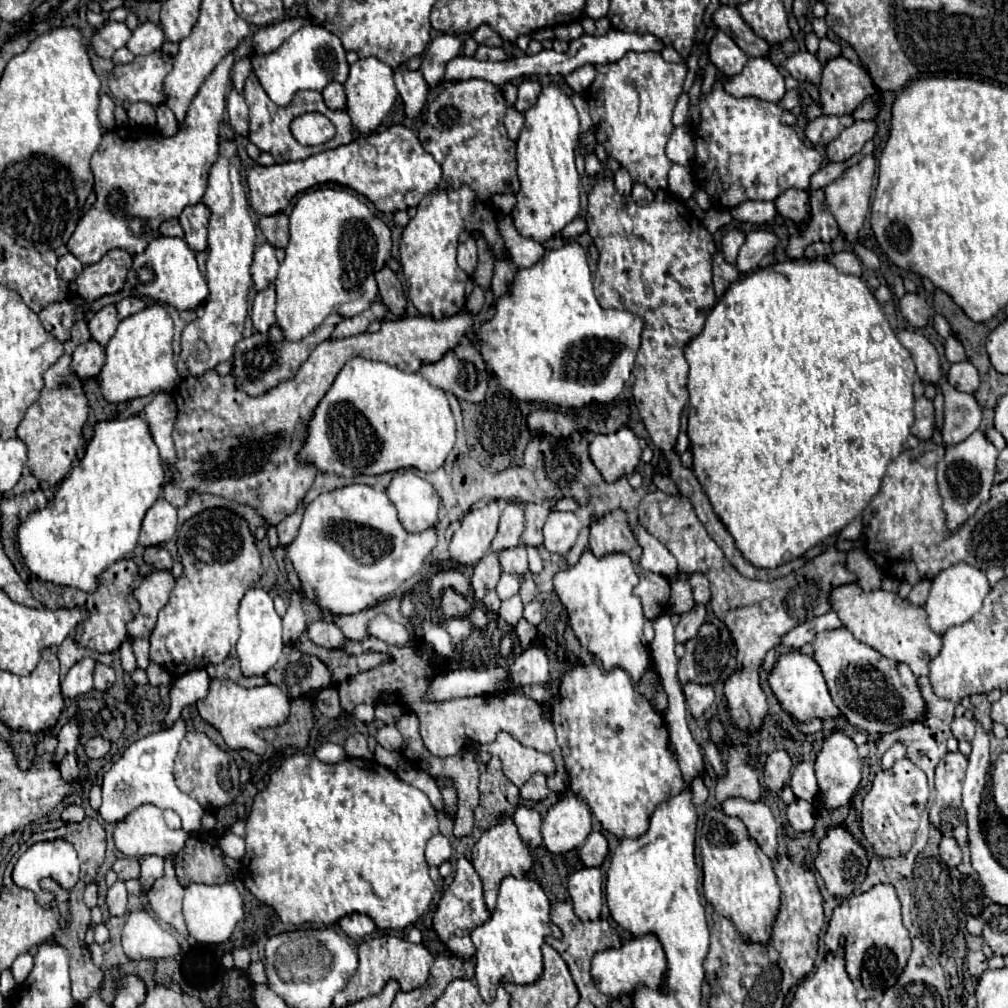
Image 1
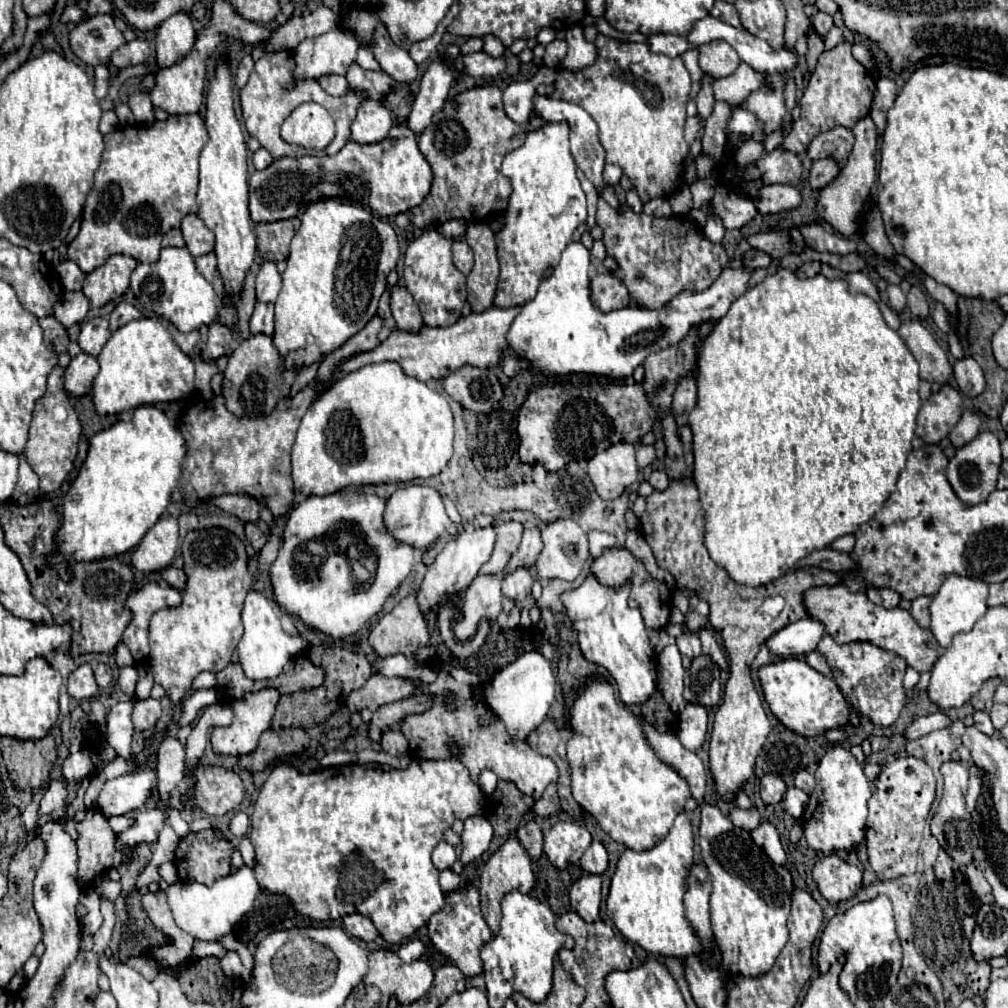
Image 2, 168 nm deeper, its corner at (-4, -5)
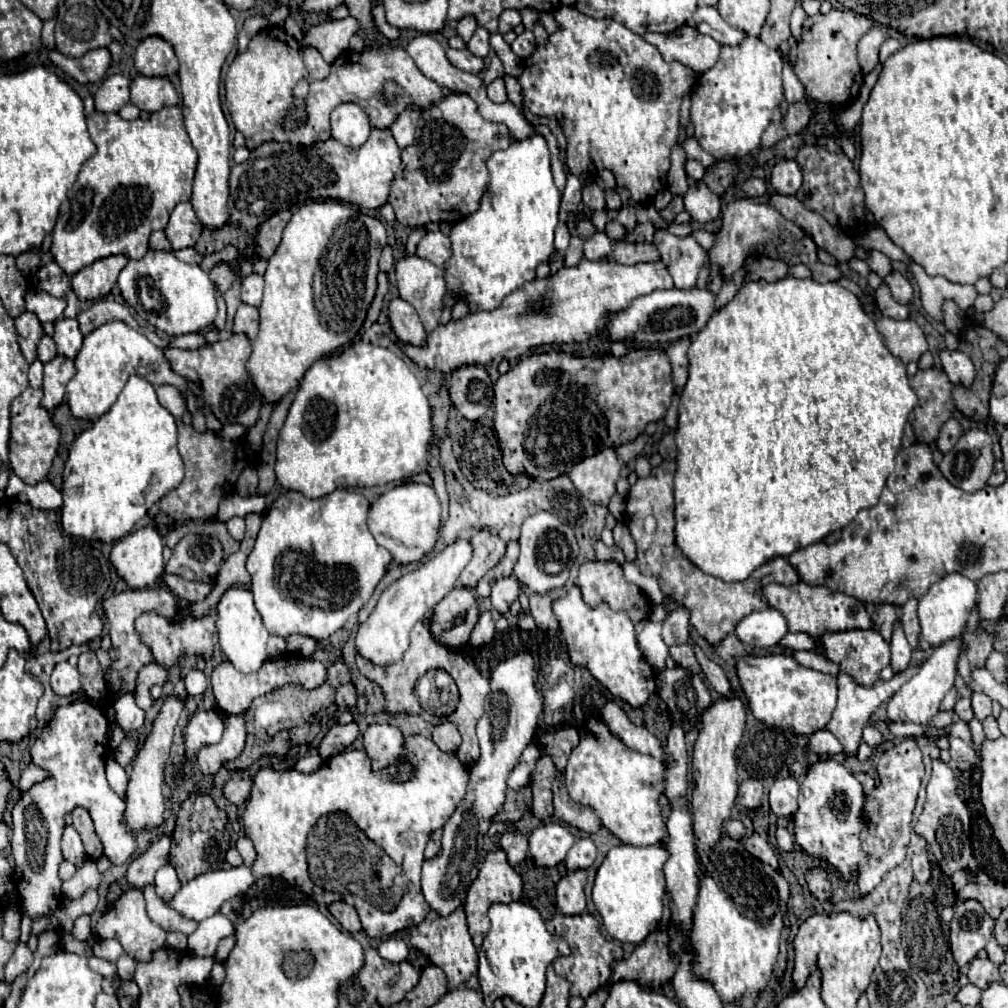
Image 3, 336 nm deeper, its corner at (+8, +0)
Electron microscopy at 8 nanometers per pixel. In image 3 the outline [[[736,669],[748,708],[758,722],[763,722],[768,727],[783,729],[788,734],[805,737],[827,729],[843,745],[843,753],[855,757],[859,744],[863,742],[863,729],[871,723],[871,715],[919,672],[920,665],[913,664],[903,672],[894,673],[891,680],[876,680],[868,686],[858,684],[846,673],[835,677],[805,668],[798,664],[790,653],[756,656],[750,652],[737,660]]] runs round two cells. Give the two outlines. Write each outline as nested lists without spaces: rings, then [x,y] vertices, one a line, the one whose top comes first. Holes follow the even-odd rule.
[[[750,652],[737,660],[736,669],[748,708],[758,722],[805,737],[826,729],[837,703],[837,677],[801,666],[790,653],[756,656]]]
[[[913,664],[913,666],[907,667],[903,672],[894,673],[891,680],[876,680],[874,684],[868,686],[858,684],[852,676],[846,673],[840,673],[836,676],[838,682],[838,698],[835,709],[833,709],[833,715],[826,729],[843,745],[843,753],[846,756],[857,756],[857,748],[859,748],[859,744],[863,742],[863,737],[861,737],[863,729],[867,724],[871,723],[871,715],[878,710],[883,702],[889,701],[893,694],[895,694],[905,682],[908,682],[914,674],[917,674],[919,670],[920,665]]]

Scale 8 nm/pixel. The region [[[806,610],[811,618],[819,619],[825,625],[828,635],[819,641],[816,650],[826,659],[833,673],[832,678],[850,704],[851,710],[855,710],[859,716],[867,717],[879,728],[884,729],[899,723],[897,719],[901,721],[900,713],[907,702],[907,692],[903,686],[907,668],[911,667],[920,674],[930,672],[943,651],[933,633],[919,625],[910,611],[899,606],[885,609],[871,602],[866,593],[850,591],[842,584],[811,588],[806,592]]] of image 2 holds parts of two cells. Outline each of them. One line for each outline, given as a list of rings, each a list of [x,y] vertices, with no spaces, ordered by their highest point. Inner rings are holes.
[[[842,584],[811,588],[806,592],[806,610],[811,618],[819,619],[825,625],[826,632],[839,644],[857,641],[871,643],[898,655],[908,667],[920,674],[932,671],[943,651],[933,633],[919,625],[910,611],[899,606],[885,609],[871,602],[866,593],[850,591]]]
[[[829,634],[819,641],[816,650],[826,659],[833,673],[832,678],[851,710],[883,729],[899,723],[897,719],[901,721],[900,713],[907,702],[903,679],[908,668],[901,657],[865,641],[839,644]]]

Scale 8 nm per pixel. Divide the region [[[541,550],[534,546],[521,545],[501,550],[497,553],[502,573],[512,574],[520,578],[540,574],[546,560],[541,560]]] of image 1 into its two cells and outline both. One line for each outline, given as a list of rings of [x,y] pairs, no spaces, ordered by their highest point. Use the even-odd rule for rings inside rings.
[[[518,545],[497,553],[502,573],[520,578],[529,576],[526,547]]]
[[[529,546],[526,547],[526,552],[528,557],[529,576],[540,574],[546,562],[545,559],[541,560],[541,556],[539,556],[541,550],[539,548],[535,548],[534,546]]]

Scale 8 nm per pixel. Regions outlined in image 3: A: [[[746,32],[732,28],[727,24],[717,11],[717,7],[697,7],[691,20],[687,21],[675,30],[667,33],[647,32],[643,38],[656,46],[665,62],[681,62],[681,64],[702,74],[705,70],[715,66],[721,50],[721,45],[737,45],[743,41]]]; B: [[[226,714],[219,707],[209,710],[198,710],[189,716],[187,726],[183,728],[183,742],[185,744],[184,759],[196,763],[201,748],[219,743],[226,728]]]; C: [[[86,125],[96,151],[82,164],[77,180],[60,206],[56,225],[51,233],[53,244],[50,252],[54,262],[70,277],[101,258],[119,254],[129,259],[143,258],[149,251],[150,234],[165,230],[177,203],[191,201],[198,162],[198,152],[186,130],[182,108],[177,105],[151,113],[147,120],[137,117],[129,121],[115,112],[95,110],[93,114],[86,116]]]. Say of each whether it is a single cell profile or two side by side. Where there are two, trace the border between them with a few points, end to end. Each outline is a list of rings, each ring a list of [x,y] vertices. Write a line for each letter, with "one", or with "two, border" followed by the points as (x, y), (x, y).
A: two, border (685, 23), (693, 25), (702, 33), (707, 33), (721, 44)
B: one
C: one

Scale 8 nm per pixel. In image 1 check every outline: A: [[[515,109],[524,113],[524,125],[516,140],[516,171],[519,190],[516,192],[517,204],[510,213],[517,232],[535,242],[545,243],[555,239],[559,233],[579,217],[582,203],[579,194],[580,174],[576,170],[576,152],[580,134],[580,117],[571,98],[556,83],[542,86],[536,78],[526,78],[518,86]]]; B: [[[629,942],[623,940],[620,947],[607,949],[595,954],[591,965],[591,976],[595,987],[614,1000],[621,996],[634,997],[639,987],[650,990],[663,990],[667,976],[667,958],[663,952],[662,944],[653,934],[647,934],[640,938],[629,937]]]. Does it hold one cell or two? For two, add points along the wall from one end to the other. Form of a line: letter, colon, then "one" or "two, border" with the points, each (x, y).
A: two, border (542, 86), (534, 103), (524, 113)
B: one

